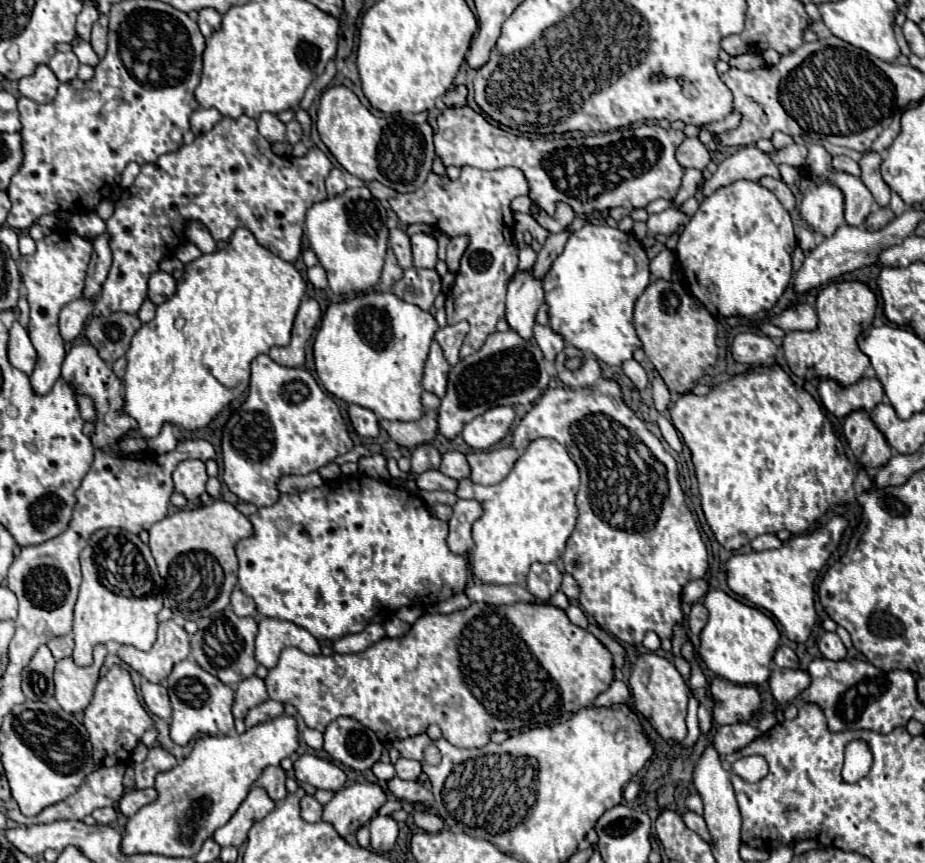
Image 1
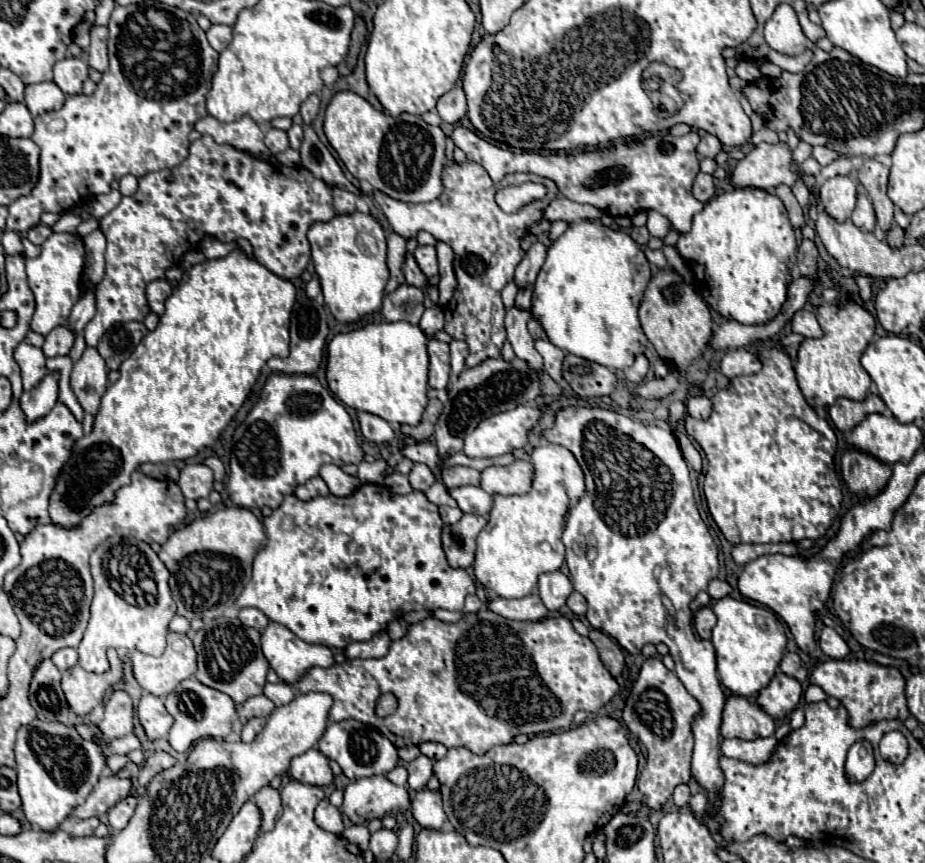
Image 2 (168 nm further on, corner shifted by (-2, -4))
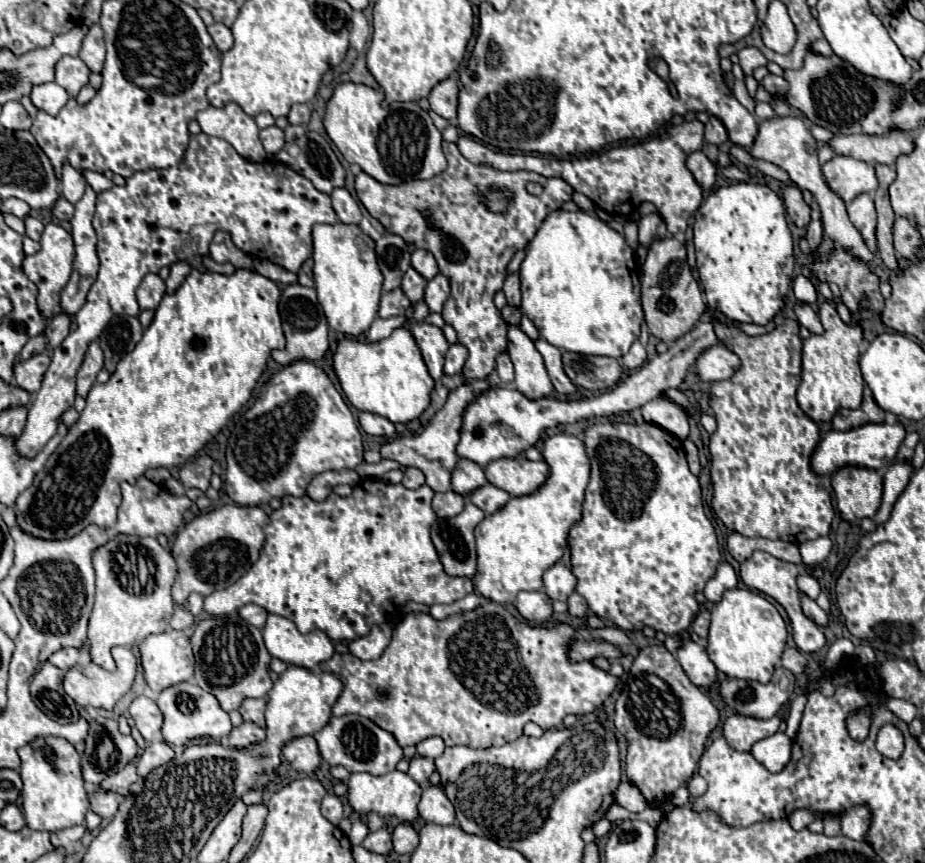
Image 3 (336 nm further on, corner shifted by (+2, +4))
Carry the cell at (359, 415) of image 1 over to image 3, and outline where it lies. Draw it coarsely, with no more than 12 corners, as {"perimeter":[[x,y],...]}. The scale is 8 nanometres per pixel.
{"perimeter":[[361,411],[359,425],[369,435],[395,437],[395,425]]}

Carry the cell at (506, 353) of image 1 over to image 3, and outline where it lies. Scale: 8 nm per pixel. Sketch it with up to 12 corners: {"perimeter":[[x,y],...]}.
{"perimeter":[[471,383],[415,437],[381,447],[383,459],[425,473],[439,493],[451,489],[461,417],[481,393]]}

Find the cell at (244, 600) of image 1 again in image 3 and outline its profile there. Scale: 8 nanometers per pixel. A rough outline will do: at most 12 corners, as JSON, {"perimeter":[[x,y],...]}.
{"perimeter":[[243,605],[239,615],[255,627],[263,627],[267,611],[259,605]]}

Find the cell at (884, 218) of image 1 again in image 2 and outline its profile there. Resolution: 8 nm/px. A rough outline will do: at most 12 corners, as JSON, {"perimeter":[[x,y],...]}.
{"perimeter":[[893,223],[887,243],[893,249],[905,245],[905,231]]}

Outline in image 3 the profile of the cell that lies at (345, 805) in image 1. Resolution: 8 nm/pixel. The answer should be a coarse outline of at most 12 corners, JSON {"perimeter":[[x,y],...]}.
{"perimeter":[[351,773],[347,801],[411,823],[421,787],[407,773]]}

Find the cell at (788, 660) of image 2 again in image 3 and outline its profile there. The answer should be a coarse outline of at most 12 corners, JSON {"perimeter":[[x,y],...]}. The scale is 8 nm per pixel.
{"perimeter":[[787,647],[781,663],[799,675],[807,659],[799,649]]}

